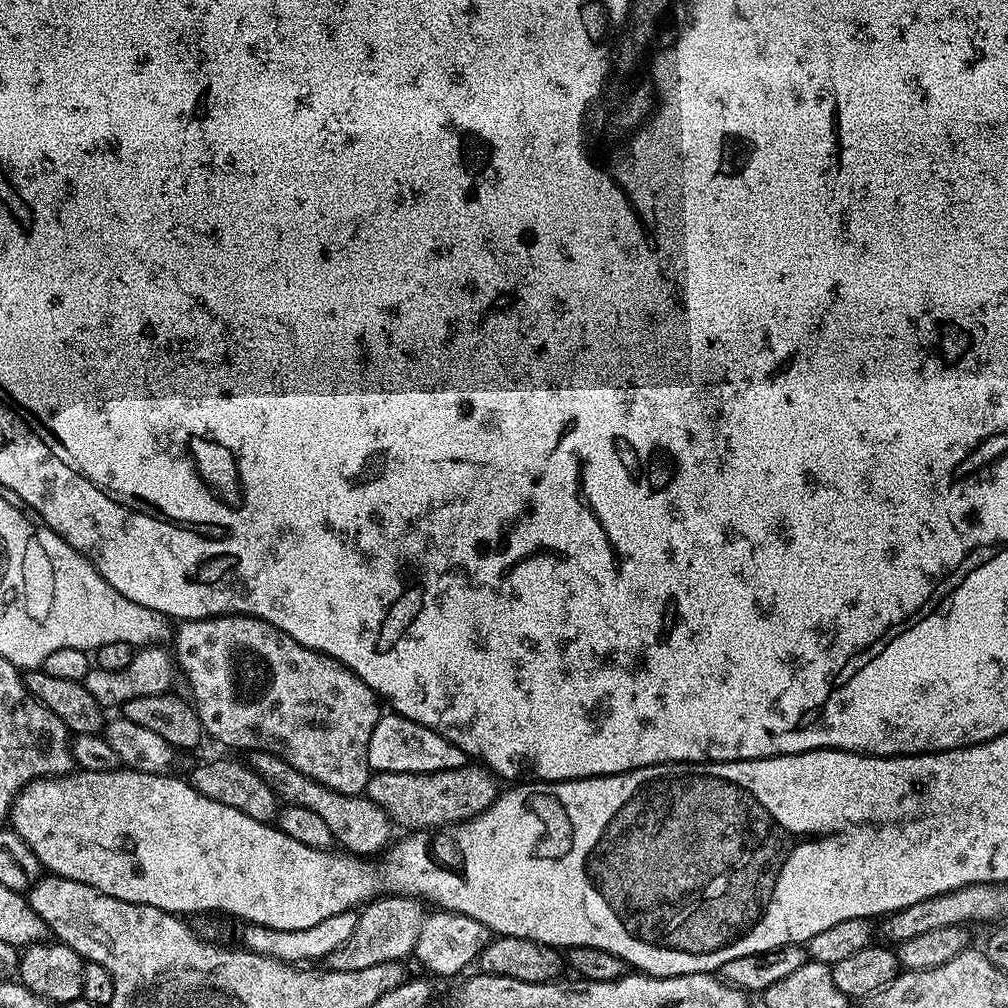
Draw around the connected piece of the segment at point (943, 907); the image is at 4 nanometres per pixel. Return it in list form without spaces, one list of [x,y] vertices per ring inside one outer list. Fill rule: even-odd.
[[[971,884],[958,890],[950,890],[941,896],[926,898],[922,902],[914,902],[914,906],[906,906],[897,912],[890,912],[878,924],[878,936],[885,945],[899,946],[917,934],[926,934],[929,930],[942,930],[942,926],[969,926],[975,920],[990,920],[1000,912],[1004,904],[1001,889],[994,884]]]

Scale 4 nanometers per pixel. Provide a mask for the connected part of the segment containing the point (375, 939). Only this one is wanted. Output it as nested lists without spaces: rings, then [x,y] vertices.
[[[384,894],[381,900],[376,898],[365,903],[359,909],[354,934],[350,934],[350,938],[346,938],[346,942],[342,942],[338,950],[334,950],[326,957],[327,967],[334,970],[366,970],[366,966],[378,966],[384,962],[407,961],[407,956],[409,959],[415,953],[418,934],[422,931],[426,917],[426,909],[423,907],[425,908],[425,905],[417,897],[407,894]]]

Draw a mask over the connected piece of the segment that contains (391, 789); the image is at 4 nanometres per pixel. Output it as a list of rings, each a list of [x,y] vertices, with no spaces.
[[[469,762],[463,768],[441,772],[372,772],[368,778],[366,795],[388,815],[393,825],[400,827],[401,824],[408,828],[404,830],[439,830],[481,816],[496,801],[496,783],[497,777],[489,769]]]

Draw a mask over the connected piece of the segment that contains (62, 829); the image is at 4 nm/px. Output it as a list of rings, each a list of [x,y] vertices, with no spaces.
[[[122,766],[117,772],[85,772],[83,770],[76,770],[66,776],[57,776],[46,780],[33,780],[31,784],[27,784],[26,787],[17,794],[16,800],[12,804],[10,827],[25,840],[26,845],[30,846],[30,850],[32,850],[40,860],[41,869],[47,870],[51,875],[70,878],[74,882],[82,882],[86,886],[90,886],[94,890],[106,894],[110,898],[118,898],[122,902],[134,902],[142,906],[154,906],[158,910],[166,910],[173,914],[185,914],[184,912],[225,912],[228,916],[237,916],[240,922],[270,926],[274,930],[306,930],[306,926],[318,926],[318,922],[323,922],[324,919],[332,917],[333,914],[342,914],[343,912],[349,911],[353,906],[363,905],[365,902],[373,899],[372,868],[368,865],[371,863],[365,862],[363,859],[357,858],[351,854],[339,854],[340,856],[335,856],[335,851],[332,850],[323,852],[322,850],[314,850],[310,846],[302,846],[302,842],[294,842],[294,838],[290,838],[285,832],[281,832],[279,827],[273,826],[271,823],[263,824],[254,818],[246,818],[246,814],[242,814],[242,810],[234,810],[234,806],[222,806],[222,802],[214,802],[214,798],[206,798],[206,794],[198,794],[198,790],[194,790],[187,779],[179,780],[178,777],[172,775],[173,774],[133,772],[131,768]]]

